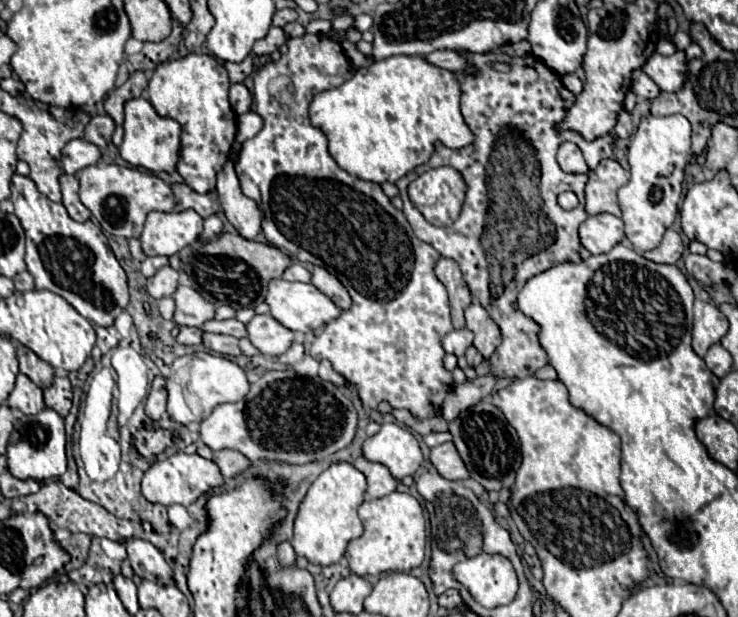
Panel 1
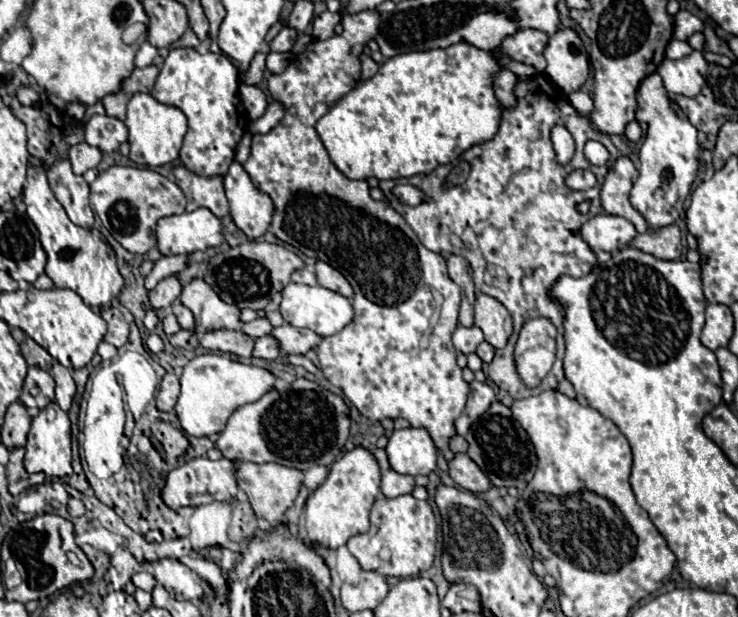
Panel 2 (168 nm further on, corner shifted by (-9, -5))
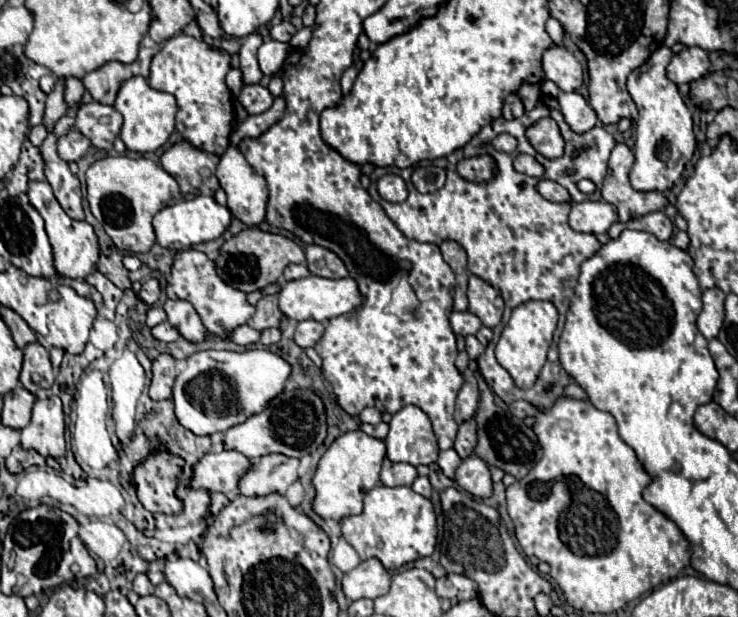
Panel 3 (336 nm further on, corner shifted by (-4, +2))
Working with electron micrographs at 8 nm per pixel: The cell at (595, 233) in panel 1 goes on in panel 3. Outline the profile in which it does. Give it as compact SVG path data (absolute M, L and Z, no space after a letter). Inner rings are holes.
M579 202L571 206L569 214L569 226L577 232L589 232L589 234L603 234L609 230L609 226L617 222L617 212L613 204L607 202Z

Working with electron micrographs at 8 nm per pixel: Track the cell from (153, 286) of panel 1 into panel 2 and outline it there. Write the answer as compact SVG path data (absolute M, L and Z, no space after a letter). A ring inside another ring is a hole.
M170 275L170 277L162 279L150 291L150 303L154 309L166 309L180 297L180 291L182 291L182 283L178 281L176 275Z

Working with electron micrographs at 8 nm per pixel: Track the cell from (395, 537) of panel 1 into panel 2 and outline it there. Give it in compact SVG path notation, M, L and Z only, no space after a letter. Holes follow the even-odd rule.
M400 495L394 499L378 497L370 511L370 529L362 535L354 535L348 541L348 551L358 559L364 571L376 571L384 577L416 577L420 571L432 567L437 546L437 522L432 507L426 501L418 501L412 495Z

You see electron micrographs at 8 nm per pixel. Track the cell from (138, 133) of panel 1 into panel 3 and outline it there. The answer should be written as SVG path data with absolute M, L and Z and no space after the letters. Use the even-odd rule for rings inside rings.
M131 76L129 80L121 82L113 106L123 116L121 140L133 152L143 154L143 152L157 150L159 146L163 146L167 142L169 134L175 130L175 112L177 112L175 98L167 92L153 90L143 76Z

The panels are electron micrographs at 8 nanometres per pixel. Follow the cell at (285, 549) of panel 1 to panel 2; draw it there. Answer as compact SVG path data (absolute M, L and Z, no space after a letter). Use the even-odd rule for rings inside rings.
M234 461L236 467L236 481L238 487L248 495L252 509L258 517L266 519L272 529L284 523L284 511L294 503L300 485L302 485L302 473L292 467L284 467L278 463L250 463L250 461Z

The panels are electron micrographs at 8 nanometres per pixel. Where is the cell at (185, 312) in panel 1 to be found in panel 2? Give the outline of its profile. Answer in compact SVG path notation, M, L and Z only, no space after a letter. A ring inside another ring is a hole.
M202 279L184 285L180 301L194 313L196 335L204 335L214 329L240 329L242 325L238 319L238 307L224 303Z

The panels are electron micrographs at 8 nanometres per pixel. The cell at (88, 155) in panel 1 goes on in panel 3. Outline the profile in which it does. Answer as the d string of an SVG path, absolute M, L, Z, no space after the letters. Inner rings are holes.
M71 128L65 136L57 138L57 154L65 162L77 162L81 156L87 154L91 142L75 128Z

